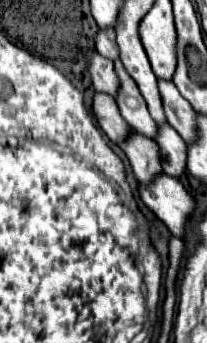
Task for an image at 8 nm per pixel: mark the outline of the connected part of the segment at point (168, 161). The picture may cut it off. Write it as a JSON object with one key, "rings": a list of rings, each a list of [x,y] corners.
{"rings":[[[164,123],[164,125],[158,125],[158,133],[154,137],[154,143],[158,143],[158,147],[160,147],[162,171],[172,177],[180,177],[186,169],[186,143],[184,143],[184,139],[176,133],[174,127]]]}

